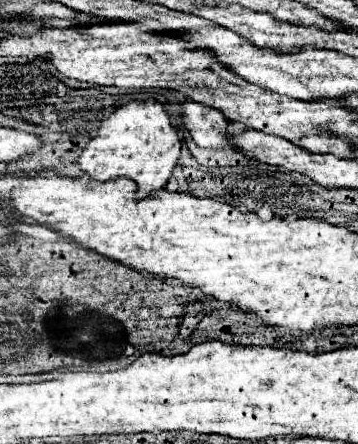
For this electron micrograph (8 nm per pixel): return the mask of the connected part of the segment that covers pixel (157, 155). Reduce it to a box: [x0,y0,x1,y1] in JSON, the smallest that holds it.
[78,100,180,198]

